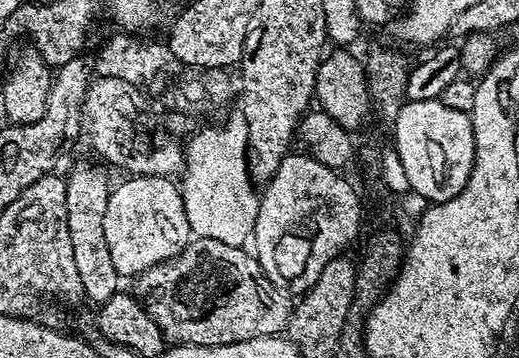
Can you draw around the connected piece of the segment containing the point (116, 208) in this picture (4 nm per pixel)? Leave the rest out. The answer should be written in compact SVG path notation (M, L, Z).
M137 175L126 178L117 189L115 187L109 193L104 225L110 258L122 278L134 278L142 271L149 270L154 264L173 258L192 239L181 189L173 179L164 177Z

